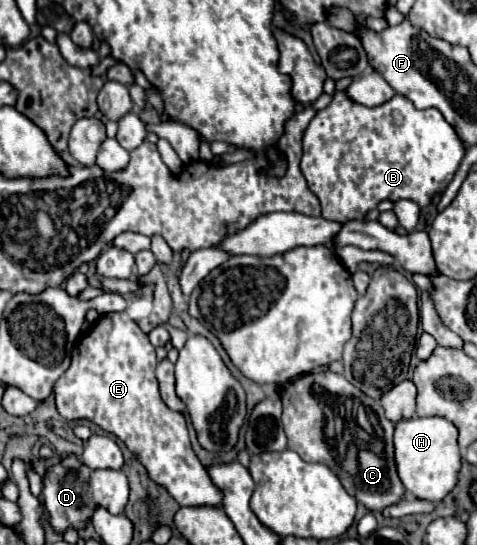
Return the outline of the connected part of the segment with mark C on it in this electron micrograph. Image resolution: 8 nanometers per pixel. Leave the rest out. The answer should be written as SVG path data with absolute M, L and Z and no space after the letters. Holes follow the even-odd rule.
M323 371L323 373L307 373L291 381L281 391L283 401L283 427L289 439L289 449L297 451L301 459L327 465L339 479L349 495L357 499L357 503L365 505L369 511L383 511L389 505L405 499L405 487L397 479L397 469L393 463L393 423L385 417L383 407L377 399L367 397L355 385L351 385L343 375ZM345 399L359 399L367 409L369 417L375 417L373 431L369 439L339 439L339 435L329 435L325 407L345 407Z

